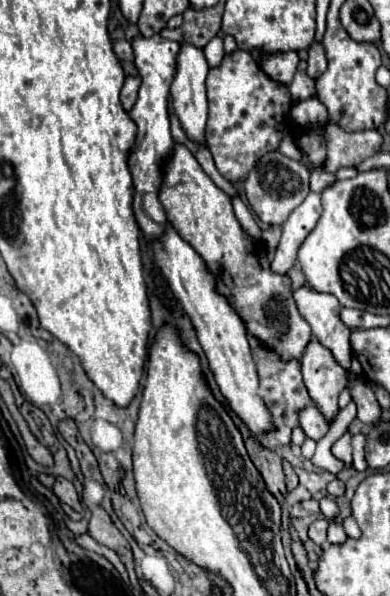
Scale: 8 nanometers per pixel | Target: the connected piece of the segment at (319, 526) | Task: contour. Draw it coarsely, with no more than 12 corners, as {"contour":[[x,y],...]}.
{"contour":[[316,519],[308,537],[322,545],[326,543],[328,521]]}

